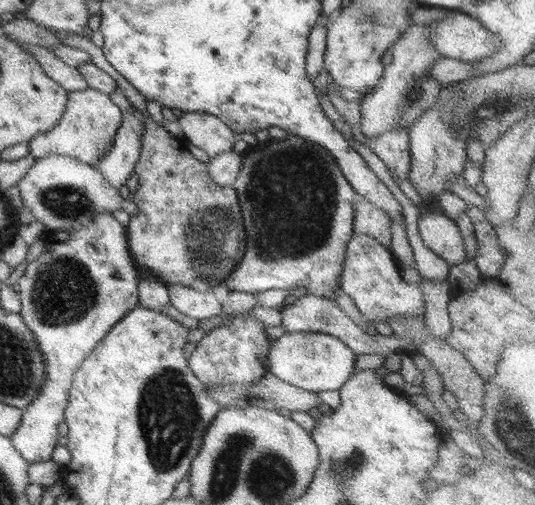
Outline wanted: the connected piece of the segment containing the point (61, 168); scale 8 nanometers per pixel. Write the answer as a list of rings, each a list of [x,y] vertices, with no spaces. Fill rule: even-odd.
[[[52,154],[47,158],[36,159],[17,183],[23,207],[45,227],[45,231],[64,230],[71,232],[91,225],[103,212],[123,210],[128,215],[137,214],[137,205],[132,200],[121,196],[103,174],[94,166],[81,162],[76,158]]]

